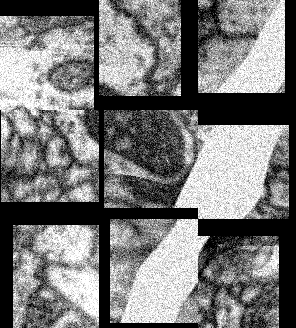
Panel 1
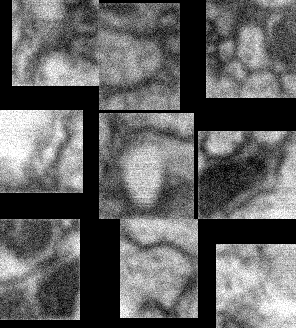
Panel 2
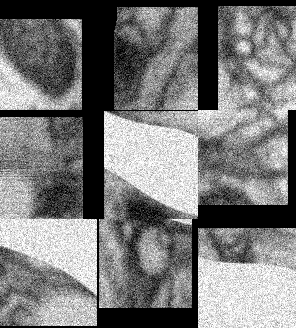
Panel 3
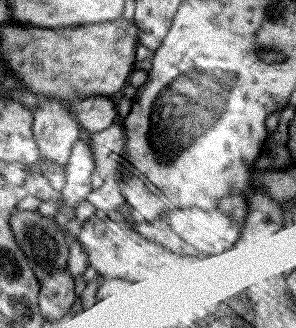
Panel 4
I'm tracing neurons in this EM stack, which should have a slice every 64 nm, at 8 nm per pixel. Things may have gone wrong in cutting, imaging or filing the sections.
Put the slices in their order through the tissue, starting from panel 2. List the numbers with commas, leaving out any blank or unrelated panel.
2, 1, 4, 3

